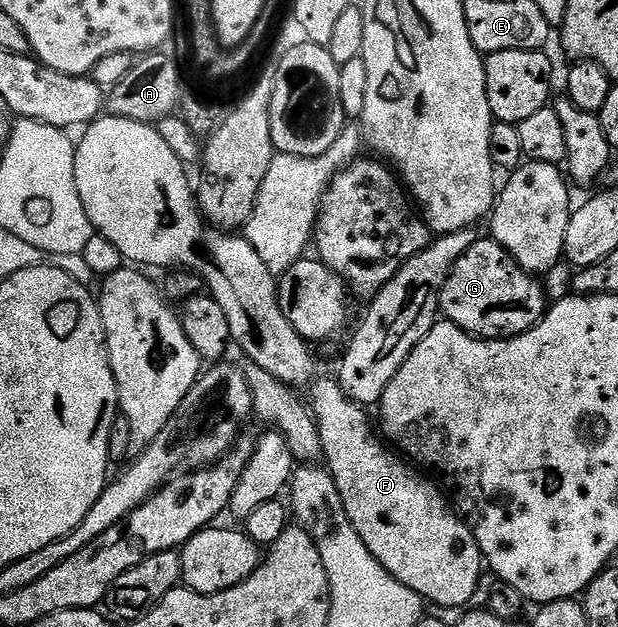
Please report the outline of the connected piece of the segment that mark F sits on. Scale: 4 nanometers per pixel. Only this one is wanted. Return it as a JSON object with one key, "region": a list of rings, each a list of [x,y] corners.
{"region":[[[329,377],[319,378],[309,389],[307,405],[317,421],[324,464],[337,484],[350,523],[355,531],[359,531],[359,539],[367,543],[367,551],[371,551],[371,555],[375,555],[375,559],[379,559],[381,566],[399,579],[399,583],[411,587],[411,591],[418,593],[430,606],[455,609],[468,606],[483,574],[483,558],[473,533],[451,508],[446,494],[428,476],[422,475],[404,460],[401,462],[396,452],[377,442],[369,426],[369,417],[365,414],[368,412],[349,400],[334,378],[333,381]]]}

